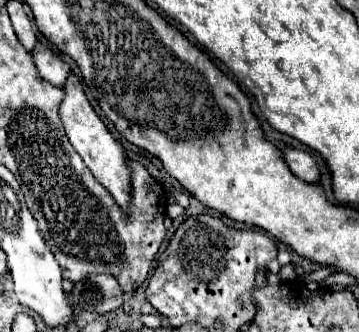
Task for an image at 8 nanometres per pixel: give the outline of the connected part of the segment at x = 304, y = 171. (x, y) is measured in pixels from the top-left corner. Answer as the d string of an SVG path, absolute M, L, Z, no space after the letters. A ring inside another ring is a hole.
M286 149L284 159L286 159L288 167L292 169L292 173L298 175L302 181L308 181L308 183L320 181L320 177L322 177L320 167L310 153L298 151L298 149Z

